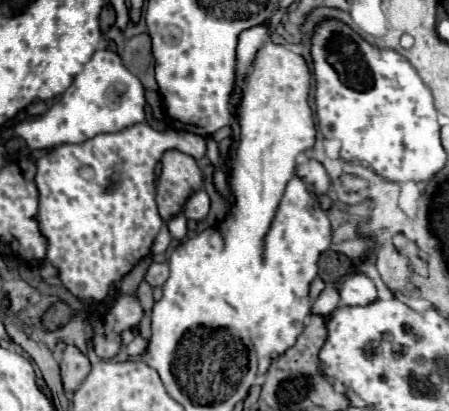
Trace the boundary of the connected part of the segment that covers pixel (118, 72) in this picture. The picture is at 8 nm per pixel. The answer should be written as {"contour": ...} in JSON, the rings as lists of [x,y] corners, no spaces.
{"contour":[[[98,50],[82,72],[74,76],[70,88],[44,114],[16,124],[16,134],[26,140],[30,150],[40,150],[62,144],[80,144],[102,132],[124,130],[144,122],[144,90],[146,86],[122,64],[122,58],[116,52]]]}

